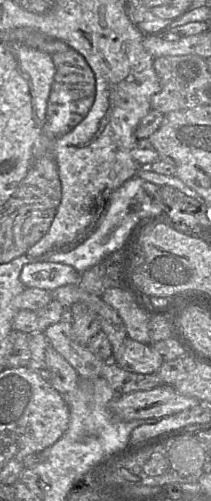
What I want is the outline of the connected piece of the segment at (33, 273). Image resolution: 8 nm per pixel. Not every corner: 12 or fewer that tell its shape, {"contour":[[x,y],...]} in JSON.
{"contour":[[64,263],[23,266],[26,288],[52,291],[76,284],[80,274]]}

